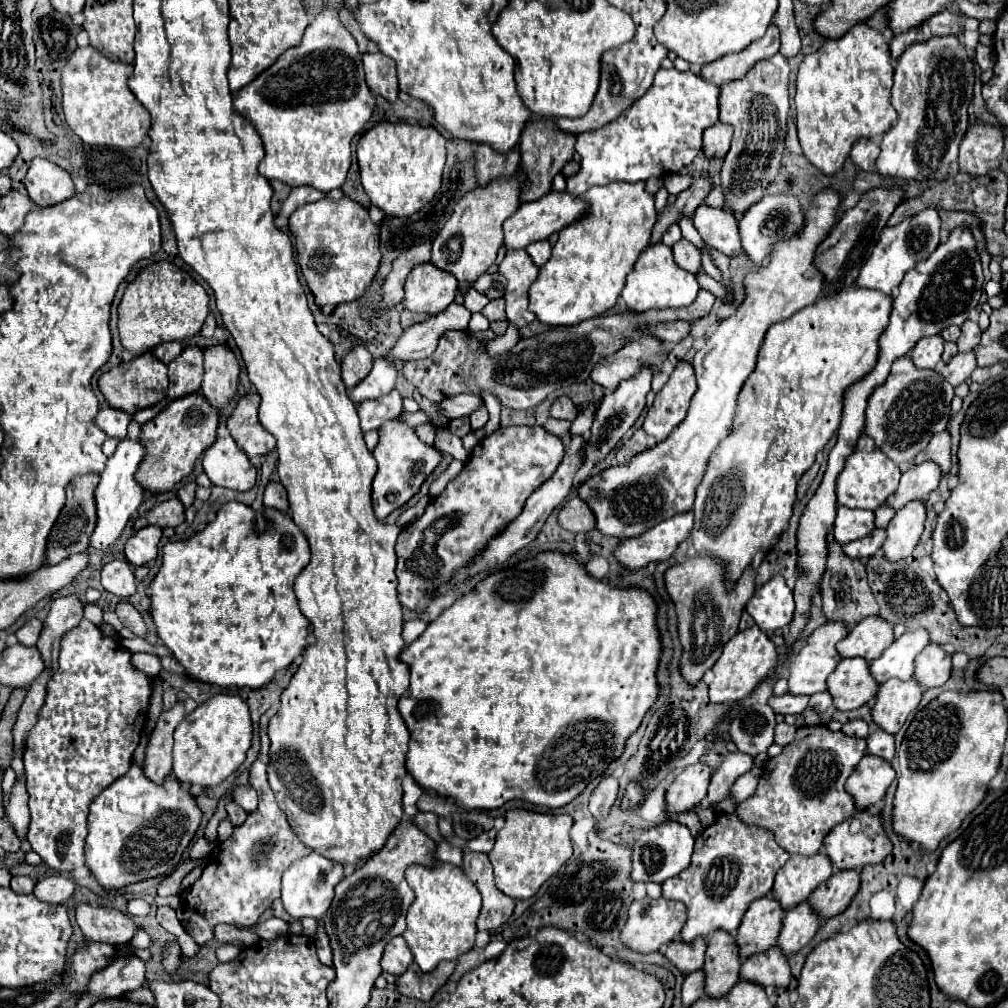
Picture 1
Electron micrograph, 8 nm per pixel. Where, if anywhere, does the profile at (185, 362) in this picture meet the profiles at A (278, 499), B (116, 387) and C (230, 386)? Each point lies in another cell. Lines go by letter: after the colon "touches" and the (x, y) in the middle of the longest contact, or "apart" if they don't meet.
A: apart
B: touches (168, 381)
C: touches (203, 369)

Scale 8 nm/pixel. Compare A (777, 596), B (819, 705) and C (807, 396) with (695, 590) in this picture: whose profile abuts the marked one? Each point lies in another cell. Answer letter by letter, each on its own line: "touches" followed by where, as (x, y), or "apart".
A: touches (750, 598)
B: apart
C: touches (724, 570)

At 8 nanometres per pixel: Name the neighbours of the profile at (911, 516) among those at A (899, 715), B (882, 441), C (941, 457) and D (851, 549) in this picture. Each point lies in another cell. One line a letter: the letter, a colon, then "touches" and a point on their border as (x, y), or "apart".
A: apart
B: apart
C: apart
D: touches (884, 540)

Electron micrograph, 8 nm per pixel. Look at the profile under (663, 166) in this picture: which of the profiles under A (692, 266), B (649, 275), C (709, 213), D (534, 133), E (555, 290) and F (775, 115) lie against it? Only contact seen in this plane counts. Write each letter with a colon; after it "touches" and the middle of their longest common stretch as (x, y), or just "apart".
A: apart
B: apart
C: apart
D: touches (574, 143)
E: touches (610, 183)
F: touches (718, 104)

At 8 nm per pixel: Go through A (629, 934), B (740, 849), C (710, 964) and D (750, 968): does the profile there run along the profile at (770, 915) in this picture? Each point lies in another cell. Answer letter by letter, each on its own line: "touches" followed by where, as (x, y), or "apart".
A: apart
B: touches (747, 909)
C: touches (737, 948)
D: touches (760, 952)

